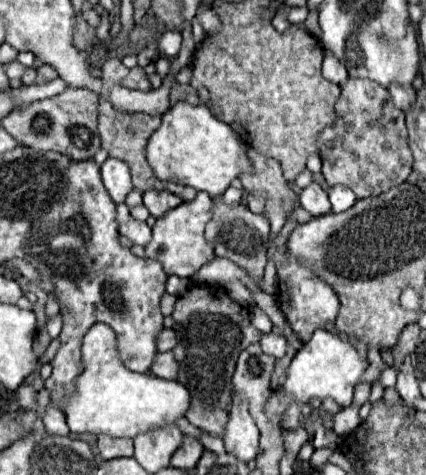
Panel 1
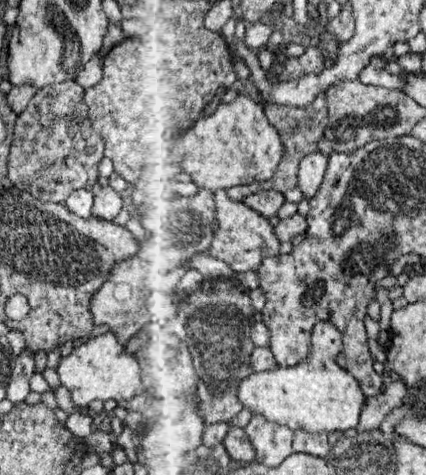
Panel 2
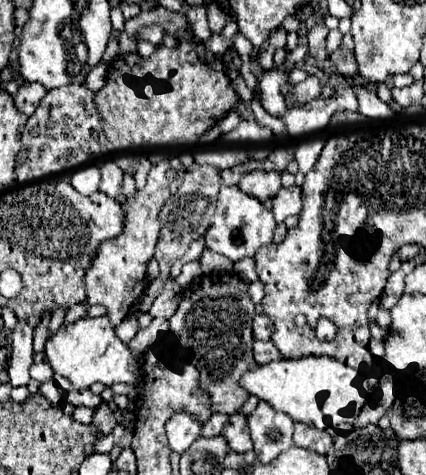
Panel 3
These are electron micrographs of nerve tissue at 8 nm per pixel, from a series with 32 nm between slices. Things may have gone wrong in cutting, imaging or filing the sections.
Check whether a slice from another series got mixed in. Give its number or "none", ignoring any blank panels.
none

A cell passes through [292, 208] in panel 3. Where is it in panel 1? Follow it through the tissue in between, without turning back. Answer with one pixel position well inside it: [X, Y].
[139, 233]

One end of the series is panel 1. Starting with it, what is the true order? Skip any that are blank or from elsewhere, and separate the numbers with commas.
1, 2, 3

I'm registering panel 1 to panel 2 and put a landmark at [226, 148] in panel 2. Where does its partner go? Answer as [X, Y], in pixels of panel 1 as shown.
[198, 150]

